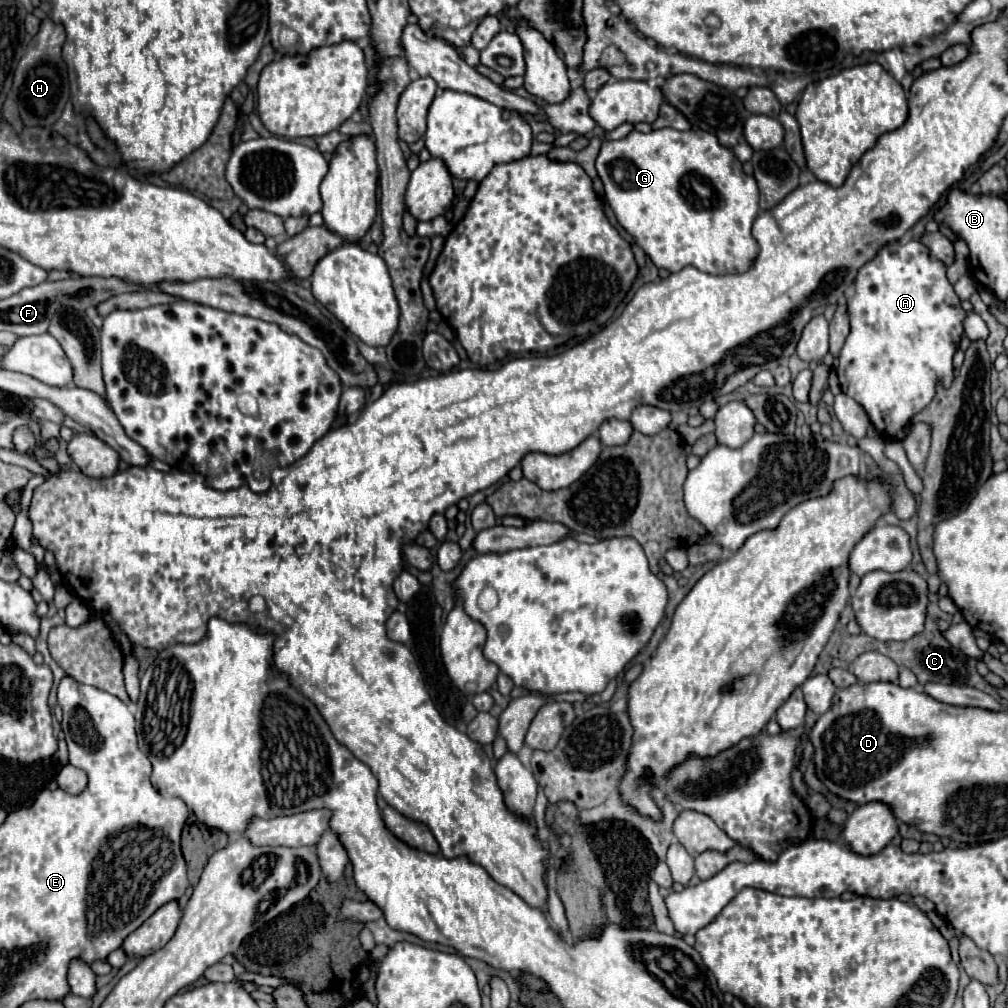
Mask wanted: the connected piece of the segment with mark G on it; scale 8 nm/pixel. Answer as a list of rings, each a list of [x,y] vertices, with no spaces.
[[[673,128],[651,130],[649,134],[633,130],[625,140],[605,140],[595,168],[617,222],[637,240],[657,268],[679,272],[685,266],[695,266],[703,272],[723,274],[743,272],[755,260],[757,244],[751,236],[751,226],[759,212],[759,190],[755,178],[743,172],[741,162],[713,134],[703,130],[679,132]]]

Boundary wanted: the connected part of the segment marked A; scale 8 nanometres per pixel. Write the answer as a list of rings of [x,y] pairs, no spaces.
[[[911,240],[905,246],[889,244],[879,250],[875,260],[867,262],[855,280],[855,294],[847,298],[851,332],[837,358],[837,376],[843,394],[851,396],[863,406],[871,424],[885,440],[901,442],[911,426],[915,414],[929,406],[935,398],[937,378],[943,380],[943,386],[949,388],[953,382],[953,354],[963,336],[963,318],[965,312],[959,306],[959,298],[953,292],[953,286],[947,282],[945,266],[939,260],[933,260],[927,248]]]

